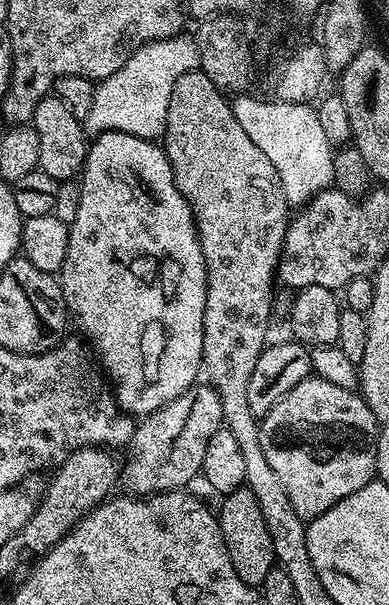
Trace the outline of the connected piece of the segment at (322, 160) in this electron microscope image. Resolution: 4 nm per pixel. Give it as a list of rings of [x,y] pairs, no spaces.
[[[250,93],[239,94],[232,103],[234,116],[244,133],[252,137],[256,149],[272,161],[287,204],[305,205],[313,195],[333,184],[335,148],[328,141],[317,110],[310,103],[283,103],[271,99],[253,99]]]

